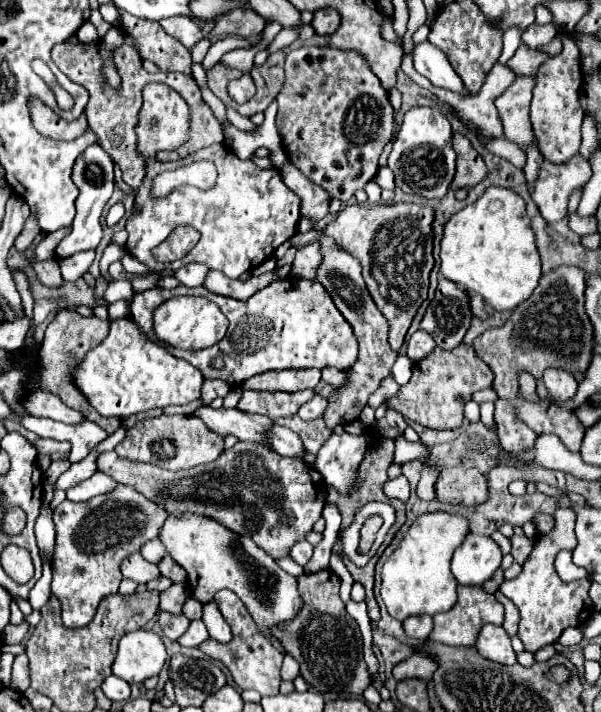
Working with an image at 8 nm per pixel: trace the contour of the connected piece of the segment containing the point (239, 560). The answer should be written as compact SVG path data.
M193 512L171 514L159 530L159 540L171 558L185 568L187 584L193 596L203 604L211 602L219 590L229 588L243 600L257 628L267 634L271 628L293 620L303 608L303 600L297 592L297 578L283 572L279 564L249 536L229 530L209 516Z

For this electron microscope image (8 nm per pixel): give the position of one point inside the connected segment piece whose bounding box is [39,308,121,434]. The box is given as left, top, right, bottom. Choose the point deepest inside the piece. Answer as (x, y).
(69, 337)

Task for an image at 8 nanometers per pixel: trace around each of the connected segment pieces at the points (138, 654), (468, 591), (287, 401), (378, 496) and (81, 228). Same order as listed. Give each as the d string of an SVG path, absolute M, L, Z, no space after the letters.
M135 630L119 640L113 674L127 682L143 682L157 676L167 660L163 640L151 630Z
M457 586L457 594L459 594L459 600L449 612L433 616L435 628L429 634L429 640L449 644L449 646L473 646L479 630L485 624L489 622L497 626L503 624L503 606L497 602L495 596L487 594L481 586Z
M245 390L243 398L239 400L237 408L243 412L253 412L253 414L265 414L271 420L279 416L289 416L299 410L301 404L313 398L313 390L303 390L303 392L255 392L255 390Z
M381 438L373 448L369 448L363 464L359 466L359 500L369 502L369 500L381 500L391 504L397 512L401 512L401 524L405 522L405 502L401 500L391 500L383 494L379 484L387 480L387 468L393 462L393 450L395 444L391 438Z
M89 146L77 160L73 166L73 182L79 188L79 198L77 198L77 214L71 226L71 232L59 242L59 246L55 248L55 256L59 260L71 258L73 254L87 250L87 248L97 248L97 244L101 242L103 236L103 228L101 228L101 214L105 204L109 202L111 194L113 194L113 162L109 158L109 154L99 146Z

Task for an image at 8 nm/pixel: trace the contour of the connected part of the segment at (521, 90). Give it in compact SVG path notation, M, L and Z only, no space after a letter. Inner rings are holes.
M535 74L517 76L517 80L495 100L505 136L525 148L533 140L533 128L529 122L529 104L533 98L533 88Z

